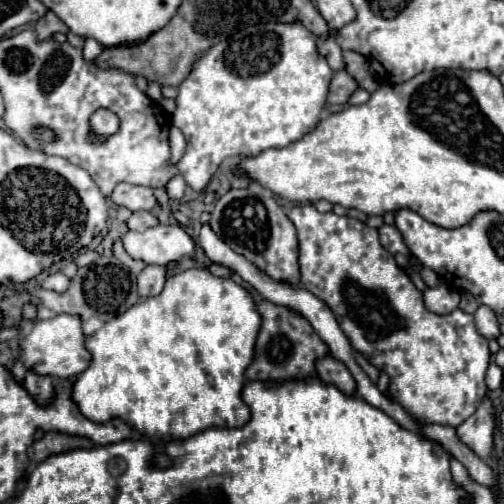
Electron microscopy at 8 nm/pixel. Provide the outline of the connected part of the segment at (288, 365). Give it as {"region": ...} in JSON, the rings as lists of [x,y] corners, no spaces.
{"region":[[[261,300],[257,310],[263,318],[261,332],[257,338],[257,352],[255,362],[247,368],[247,380],[273,380],[273,382],[287,382],[291,378],[301,380],[307,376],[315,376],[315,362],[317,358],[329,356],[327,344],[317,336],[313,326],[295,310],[287,306],[277,306],[269,300]]]}

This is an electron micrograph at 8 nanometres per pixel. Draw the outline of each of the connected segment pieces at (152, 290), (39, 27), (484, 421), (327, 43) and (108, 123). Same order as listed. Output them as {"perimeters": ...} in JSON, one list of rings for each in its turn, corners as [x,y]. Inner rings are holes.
{"perimeters":[[[[147,266],[141,270],[141,274],[137,276],[137,290],[139,290],[139,298],[145,300],[149,296],[157,296],[163,286],[165,286],[165,266]]],[[[49,12],[49,14],[45,14],[43,18],[39,18],[37,22],[35,22],[35,34],[37,34],[37,40],[45,40],[45,38],[51,38],[53,34],[57,34],[57,32],[63,32],[63,34],[67,34],[69,32],[69,28],[53,14],[53,12]]],[[[483,398],[481,406],[461,426],[455,428],[463,444],[467,444],[479,458],[487,458],[493,448],[495,412],[489,398]]],[[[333,32],[319,42],[319,52],[327,58],[327,62],[329,62],[329,66],[331,66],[333,70],[343,70],[343,68],[345,68],[343,50],[341,50],[341,46],[337,44]]],[[[95,110],[91,116],[91,132],[93,134],[103,134],[103,138],[113,136],[119,130],[119,118],[111,110]]]]}

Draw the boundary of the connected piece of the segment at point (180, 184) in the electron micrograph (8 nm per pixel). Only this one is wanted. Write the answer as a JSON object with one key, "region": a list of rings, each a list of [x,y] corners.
{"region":[[[177,174],[177,176],[173,176],[169,182],[167,182],[167,194],[169,194],[169,198],[173,198],[173,200],[179,200],[179,198],[183,198],[185,196],[185,190],[187,190],[187,184],[185,184],[185,180]]]}

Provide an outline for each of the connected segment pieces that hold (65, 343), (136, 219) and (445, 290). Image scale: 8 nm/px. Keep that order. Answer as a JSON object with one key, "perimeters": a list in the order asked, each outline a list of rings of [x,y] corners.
{"perimeters":[[[[57,314],[49,320],[37,320],[33,330],[21,342],[21,360],[25,368],[35,370],[39,374],[49,374],[55,378],[75,378],[83,370],[87,370],[91,362],[91,354],[85,348],[83,322],[75,314]]],[[[133,212],[131,220],[127,222],[127,226],[131,230],[139,230],[139,232],[143,232],[147,226],[157,226],[157,224],[159,222],[157,222],[157,218],[151,212]]],[[[441,284],[435,288],[427,288],[423,292],[425,308],[435,314],[449,314],[459,306],[459,290],[451,288],[449,284]]]]}

